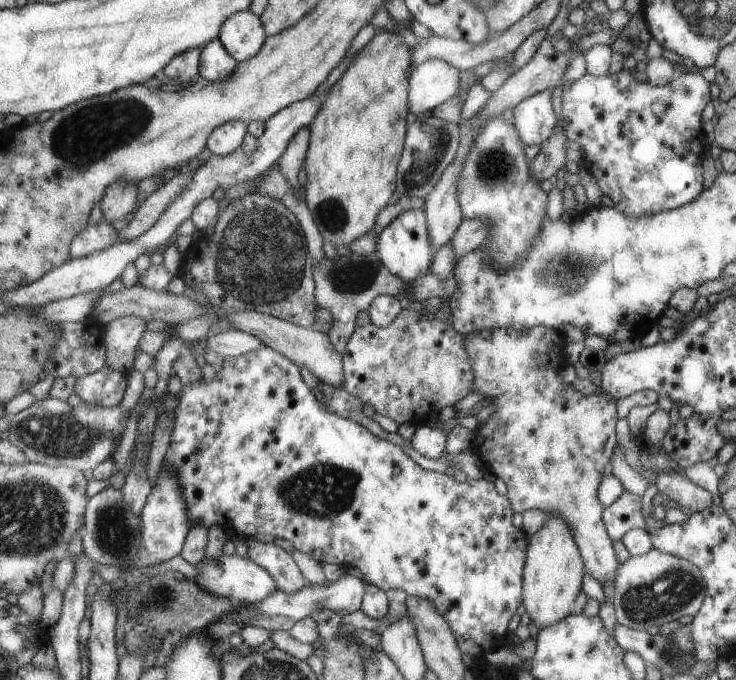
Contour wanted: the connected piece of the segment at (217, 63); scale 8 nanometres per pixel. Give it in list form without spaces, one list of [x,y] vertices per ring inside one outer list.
[[[215,39],[203,47],[199,58],[199,77],[209,82],[225,80],[237,68],[235,60],[225,52],[220,42]]]

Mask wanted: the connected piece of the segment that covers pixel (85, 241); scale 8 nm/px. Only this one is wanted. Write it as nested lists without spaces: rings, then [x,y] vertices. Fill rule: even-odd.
[[[103,215],[94,225],[88,225],[72,243],[70,254],[72,258],[89,256],[95,252],[101,252],[113,244],[120,243],[111,224]]]

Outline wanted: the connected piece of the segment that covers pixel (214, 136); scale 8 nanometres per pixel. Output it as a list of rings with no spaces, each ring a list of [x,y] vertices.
[[[231,120],[221,124],[207,138],[207,153],[225,156],[234,153],[242,146],[247,134],[246,124],[239,120]]]

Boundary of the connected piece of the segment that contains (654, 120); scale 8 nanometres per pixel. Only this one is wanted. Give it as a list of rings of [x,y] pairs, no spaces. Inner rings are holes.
[[[627,70],[603,77],[586,73],[571,84],[561,85],[561,132],[567,142],[577,143],[581,152],[585,152],[582,164],[589,173],[595,174],[608,204],[634,216],[659,214],[684,206],[702,193],[701,154],[705,136],[701,130],[701,110],[710,102],[709,85],[699,70],[683,72],[665,86],[637,82]]]

